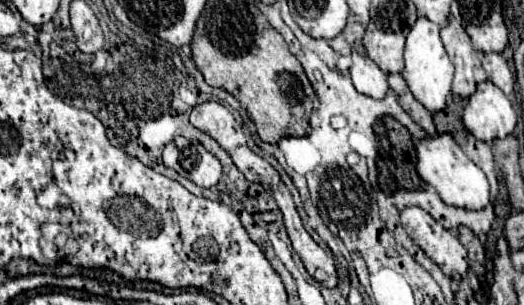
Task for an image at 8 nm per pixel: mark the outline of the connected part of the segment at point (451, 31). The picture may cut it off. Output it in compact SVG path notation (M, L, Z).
M452 16L449 17L448 25L440 31L440 37L450 61L456 67L452 93L468 99L474 93L476 83L487 80L487 74L480 64L480 53L472 47L461 22Z

